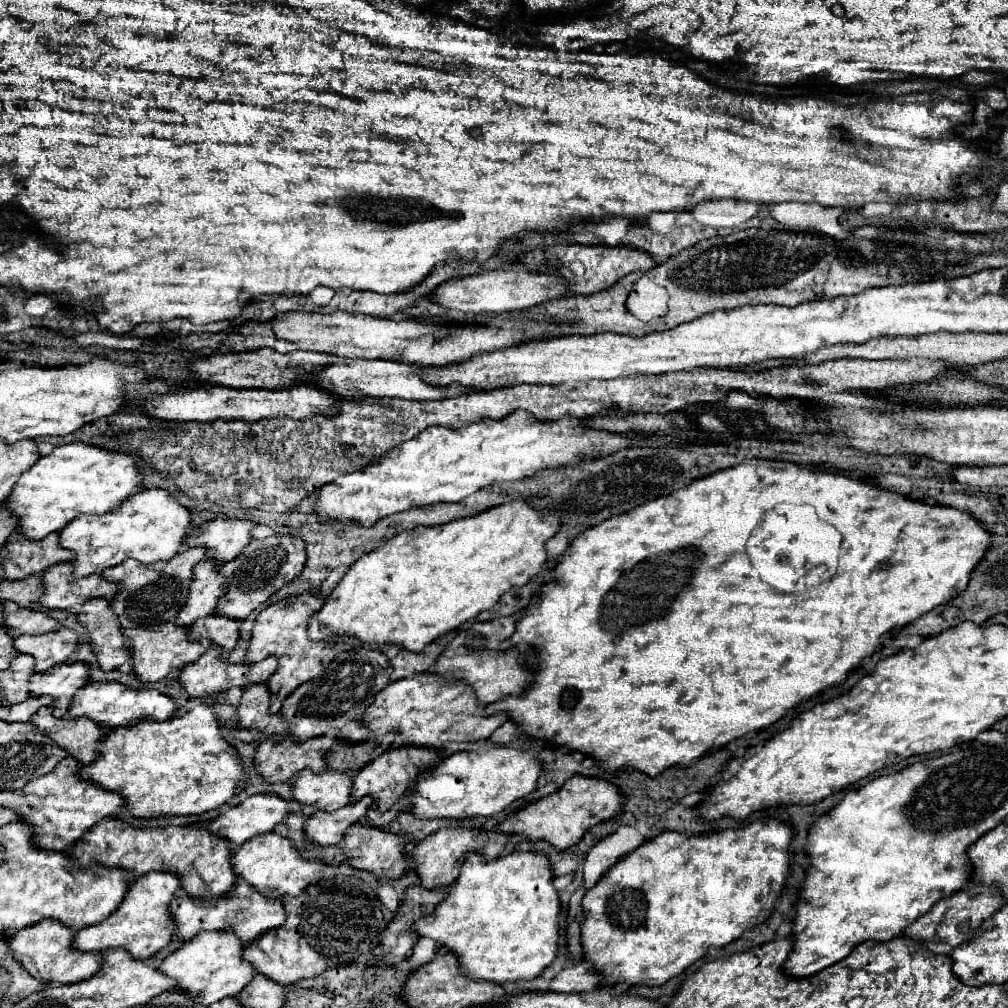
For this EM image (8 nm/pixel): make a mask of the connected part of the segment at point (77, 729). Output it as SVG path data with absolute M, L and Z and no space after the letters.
M42 707L30 721L36 723L44 735L60 743L72 757L76 757L82 765L92 763L98 757L100 743L112 731L110 727L100 727L90 717L76 717L76 719L56 719L52 715L52 707Z

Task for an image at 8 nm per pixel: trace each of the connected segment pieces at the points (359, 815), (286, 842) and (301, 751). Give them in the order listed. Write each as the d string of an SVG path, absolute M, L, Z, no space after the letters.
M362 797L354 803L348 803L348 807L342 807L338 811L318 811L314 813L306 825L306 837L320 845L338 845L344 841L344 835L352 823L362 821L366 817L368 807L374 803L372 797Z
M264 833L256 839L250 839L242 847L234 849L234 871L242 875L252 887L256 887L262 895L268 897L284 897L284 895L300 895L308 883L318 881L324 871L324 861L320 859L304 859L302 851L288 839L278 833Z
M332 731L320 737L302 741L302 743L290 737L278 743L272 739L266 739L258 745L254 761L258 765L258 773L268 783L288 781L294 777L294 773L306 767L312 771L326 769L328 765L324 757L334 743L336 743L336 735Z

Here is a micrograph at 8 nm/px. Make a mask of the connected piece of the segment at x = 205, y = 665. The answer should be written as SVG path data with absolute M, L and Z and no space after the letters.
M212 645L196 663L184 667L182 675L180 675L180 683L184 685L184 689L188 691L190 697L202 697L202 695L212 695L212 693L220 693L220 691L228 691L230 687L246 687L250 683L260 683L260 681L268 681L272 671L278 669L278 659L274 655L266 657L264 661L258 663L226 663L220 659L220 647Z

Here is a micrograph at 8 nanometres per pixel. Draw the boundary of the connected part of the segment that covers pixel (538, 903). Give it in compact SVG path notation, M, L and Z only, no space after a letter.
M514 851L510 855L488 861L480 853L468 853L468 861L464 861L460 877L450 887L446 899L430 915L424 915L416 921L416 933L422 937L432 937L436 943L450 947L458 955L460 967L468 977L502 985L506 981L534 979L556 959L560 913L562 903L554 887L554 871L548 855Z

